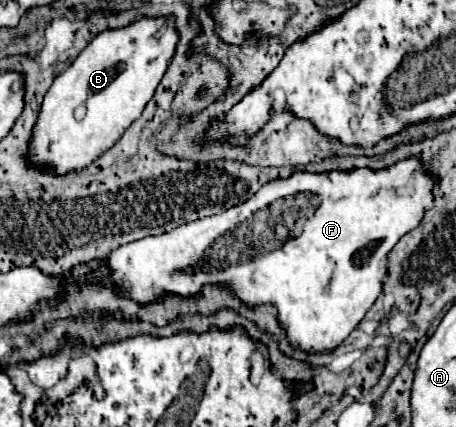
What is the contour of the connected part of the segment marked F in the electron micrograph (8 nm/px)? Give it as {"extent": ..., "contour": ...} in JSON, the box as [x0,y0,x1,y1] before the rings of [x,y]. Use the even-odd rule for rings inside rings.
{"extent":[70,159,434,353],"contour":[[[408,159],[402,161],[394,167],[382,169],[382,171],[368,171],[368,169],[356,169],[352,173],[324,173],[324,175],[314,175],[314,173],[294,173],[288,179],[280,179],[280,181],[270,181],[266,183],[252,199],[248,199],[248,203],[242,203],[238,207],[232,207],[220,215],[212,215],[212,217],[204,217],[186,225],[180,225],[176,229],[172,229],[170,233],[162,233],[162,235],[148,235],[144,239],[120,245],[118,249],[114,249],[108,257],[104,259],[92,259],[88,263],[80,263],[76,267],[70,269],[72,279],[76,281],[76,289],[82,289],[86,281],[82,281],[84,275],[92,275],[92,273],[100,273],[100,269],[106,269],[108,273],[100,273],[94,277],[92,283],[102,283],[106,285],[118,285],[122,283],[128,293],[130,299],[134,299],[138,305],[148,305],[154,303],[158,299],[162,299],[164,295],[180,295],[180,297],[200,297],[202,295],[202,287],[206,285],[220,285],[226,287],[234,297],[238,297],[246,307],[254,309],[258,305],[264,303],[272,303],[278,309],[278,323],[280,327],[286,331],[288,341],[304,351],[304,353],[322,353],[322,351],[334,351],[360,323],[360,319],[366,315],[366,311],[372,307],[372,303],[376,301],[376,297],[382,291],[382,281],[388,269],[388,251],[394,247],[394,243],[400,239],[400,235],[408,233],[412,227],[416,227],[424,215],[424,211],[428,207],[432,207],[432,185],[434,185],[434,177],[424,175],[420,169],[420,161],[416,159]]]}

